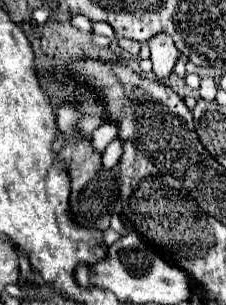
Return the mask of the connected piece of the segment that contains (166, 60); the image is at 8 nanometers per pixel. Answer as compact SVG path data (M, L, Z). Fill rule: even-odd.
M157 34L149 40L149 48L151 48L151 62L153 62L153 74L161 80L165 76L171 74L177 58L179 58L179 50L175 48L171 36L167 34Z

